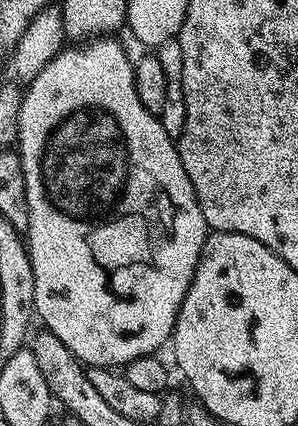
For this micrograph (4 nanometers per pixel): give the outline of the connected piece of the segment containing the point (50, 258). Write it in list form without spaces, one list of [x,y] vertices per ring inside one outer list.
[[[105,35],[61,49],[54,59],[50,59],[50,63],[46,63],[46,67],[42,67],[42,71],[38,71],[33,81],[27,82],[20,116],[18,152],[22,159],[22,171],[26,175],[26,203],[30,211],[26,248],[34,275],[34,313],[44,320],[43,328],[58,335],[69,351],[88,367],[123,367],[142,355],[155,354],[171,342],[172,332],[176,329],[176,316],[186,299],[186,291],[194,279],[204,241],[210,232],[190,183],[190,175],[186,175],[186,167],[182,167],[177,142],[166,135],[166,127],[162,127],[159,116],[146,111],[142,99],[138,99],[138,87],[134,87],[133,58],[128,58],[127,51],[116,39],[115,36]]]

